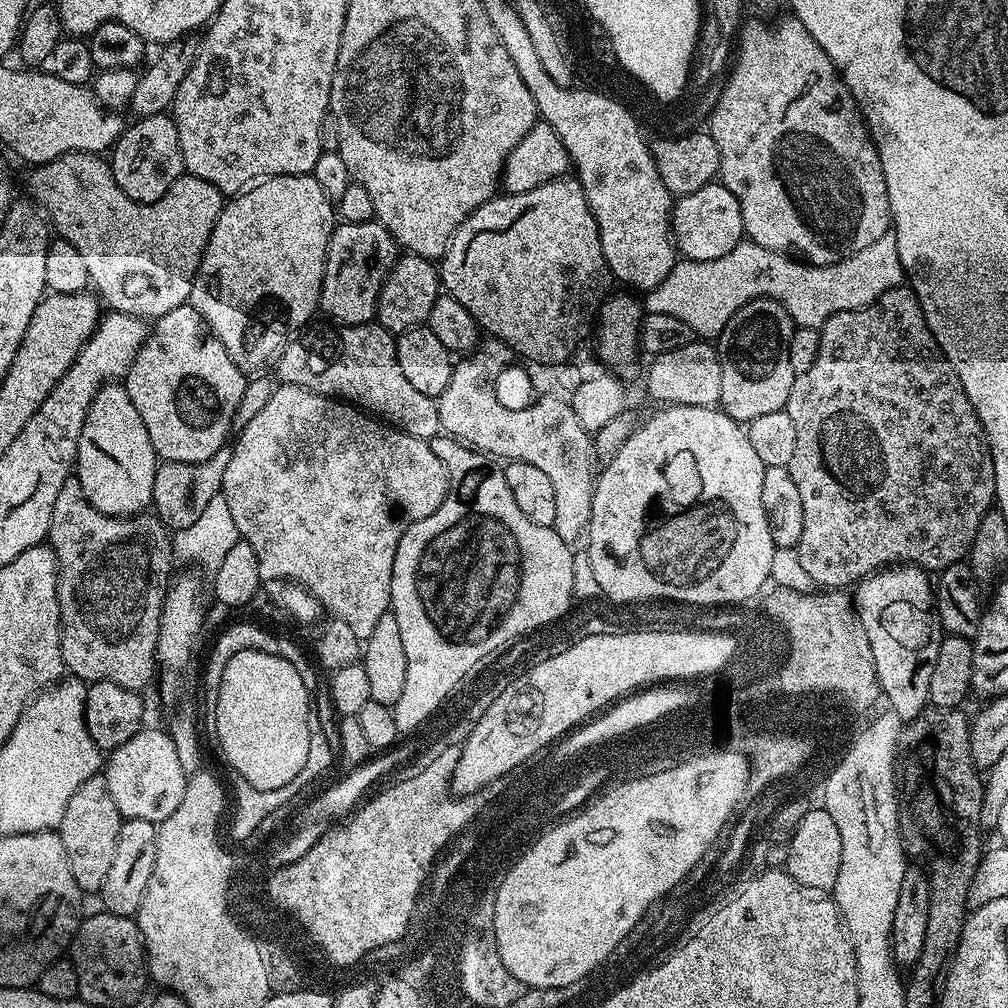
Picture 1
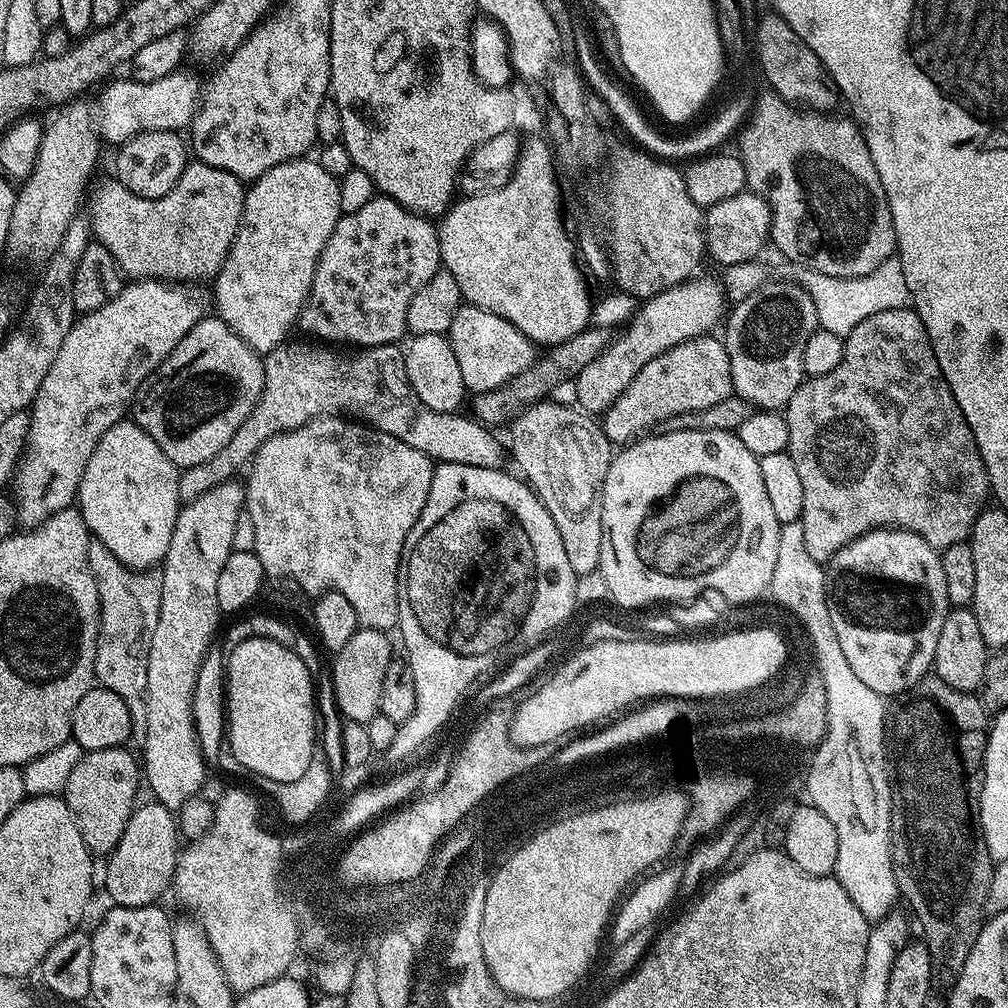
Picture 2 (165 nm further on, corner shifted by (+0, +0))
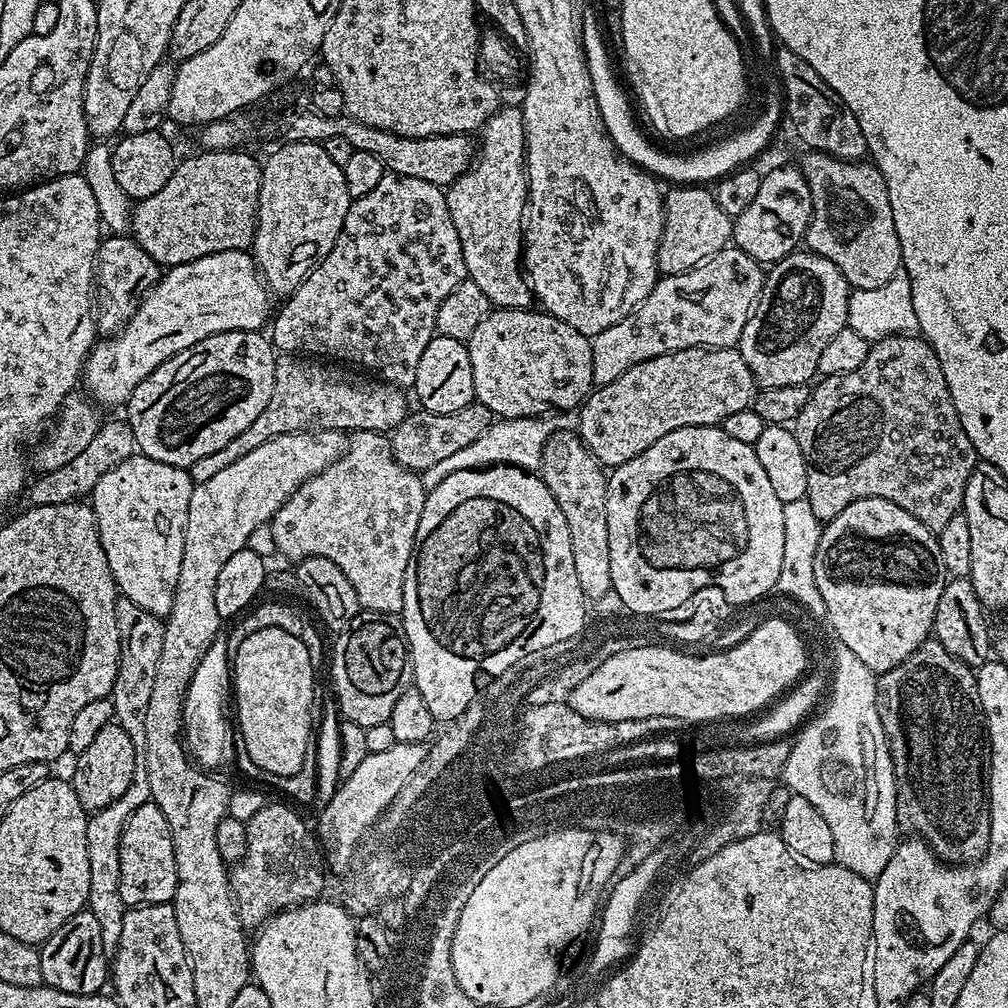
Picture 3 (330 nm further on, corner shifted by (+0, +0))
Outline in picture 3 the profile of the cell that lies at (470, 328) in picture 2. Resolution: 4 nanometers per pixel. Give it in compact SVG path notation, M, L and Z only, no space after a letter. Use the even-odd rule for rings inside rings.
M496 308L488 313L482 322L474 329L474 334L470 334L467 340L468 353L470 354L470 370L474 374L474 400L475 403L486 406L492 411L493 417L501 420L513 420L514 418L526 418L527 416L546 416L549 414L568 414L568 411L579 409L580 405L588 399L589 392L593 391L592 383L592 342L589 337L584 336L574 326L566 326L558 318L549 316L543 310L533 310L532 308Z

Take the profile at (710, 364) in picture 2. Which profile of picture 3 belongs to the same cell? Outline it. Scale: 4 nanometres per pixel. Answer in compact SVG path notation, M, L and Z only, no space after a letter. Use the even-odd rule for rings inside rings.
M736 348L674 350L670 354L658 354L658 358L638 362L638 366L630 366L626 374L614 378L614 382L601 384L589 392L588 399L578 409L578 435L580 441L590 450L590 454L594 454L597 462L611 470L630 462L630 458L638 458L642 450L654 446L658 438L666 438L666 434L674 430L723 425L724 420L730 418L730 414L738 414L738 410L751 408L757 391L754 374L750 374L746 358L742 358Z

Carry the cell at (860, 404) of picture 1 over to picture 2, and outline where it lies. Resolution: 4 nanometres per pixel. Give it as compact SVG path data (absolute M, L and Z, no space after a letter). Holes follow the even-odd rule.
M909 306L898 310L882 310L882 314L870 314L866 322L858 322L858 326L854 326L854 330L850 330L850 334L844 337L842 362L838 362L838 366L835 370L830 370L830 374L807 377L798 386L798 390L794 390L783 414L786 418L786 430L790 430L787 453L790 458L794 458L794 466L802 481L802 514L799 521L805 533L806 550L815 561L827 563L834 553L842 550L842 546L876 528L905 528L926 538L926 542L930 542L930 546L938 550L949 548L952 544L963 544L971 537L978 514L984 511L990 500L986 462L982 462L978 442L974 442L974 434L958 402L954 402L954 394L942 374L942 366L938 366L930 334L926 334L926 326L915 308Z

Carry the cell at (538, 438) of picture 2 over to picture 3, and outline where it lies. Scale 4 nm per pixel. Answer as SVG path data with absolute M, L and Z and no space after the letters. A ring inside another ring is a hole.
M575 431L554 432L544 442L540 451L538 475L544 485L554 494L558 510L570 526L570 550L574 550L574 570L578 573L578 583L586 590L612 588L610 578L610 542L605 542L606 494L608 493L608 476L605 469L590 454L590 450Z

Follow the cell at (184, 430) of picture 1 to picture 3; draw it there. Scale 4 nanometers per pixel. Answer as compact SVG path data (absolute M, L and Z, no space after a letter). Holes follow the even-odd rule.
M263 331L223 332L210 338L202 338L194 346L174 354L154 374L150 374L130 394L126 405L128 428L136 439L139 455L149 456L175 468L191 469L198 458L222 450L226 442L234 442L242 430L246 430L266 410L270 394L274 390L274 370L277 353L271 339Z

